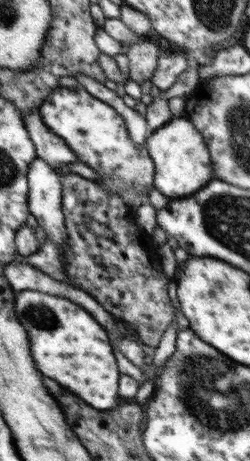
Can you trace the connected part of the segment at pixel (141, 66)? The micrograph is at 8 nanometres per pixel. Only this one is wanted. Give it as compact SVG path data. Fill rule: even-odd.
M147 40L129 46L126 56L129 60L129 79L141 83L150 80L157 69L159 48Z

